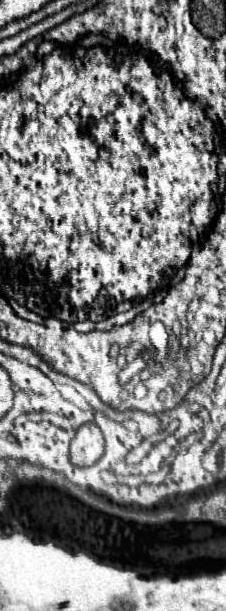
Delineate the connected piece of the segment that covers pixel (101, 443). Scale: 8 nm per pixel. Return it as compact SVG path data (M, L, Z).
M83 424L71 442L71 460L77 466L95 464L105 450L105 440L95 424Z

